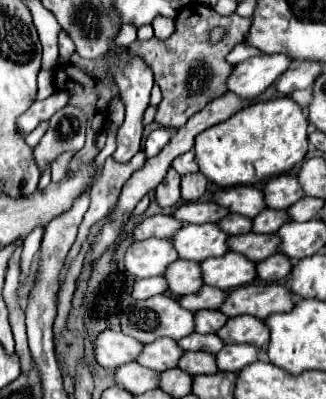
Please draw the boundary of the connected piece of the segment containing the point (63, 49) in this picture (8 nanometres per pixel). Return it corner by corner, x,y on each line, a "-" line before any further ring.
60,32
60,38
58,38
58,44
60,44
60,56
64,58
64,60
70,60
70,54
74,52
74,42
72,42
72,38
68,36
68,32

